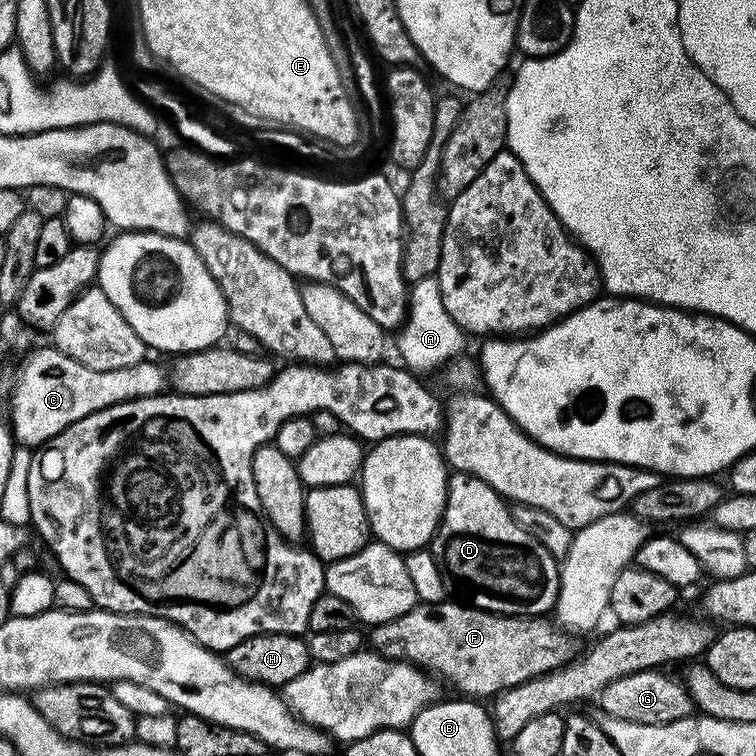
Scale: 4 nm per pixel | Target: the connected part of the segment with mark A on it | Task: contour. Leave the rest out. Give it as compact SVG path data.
M435 276L422 278L418 283L411 285L410 299L406 305L406 319L399 329L400 337L396 340L396 348L405 365L413 373L425 374L431 368L439 369L447 365L448 361L461 355L466 339L464 329L459 328L446 314L446 306L442 306L442 290L438 286Z

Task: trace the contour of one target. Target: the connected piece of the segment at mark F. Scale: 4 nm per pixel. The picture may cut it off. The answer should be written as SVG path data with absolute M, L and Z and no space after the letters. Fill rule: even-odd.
M451 598L442 599L437 604L418 602L406 614L385 624L375 625L371 629L371 647L388 660L402 660L406 664L415 664L417 668L441 681L449 680L460 691L457 693L468 698L495 697L507 688L524 684L533 680L535 676L544 676L566 666L578 655L577 637L557 626L551 619L503 616L501 612L487 612L467 602L459 603L455 604Z

